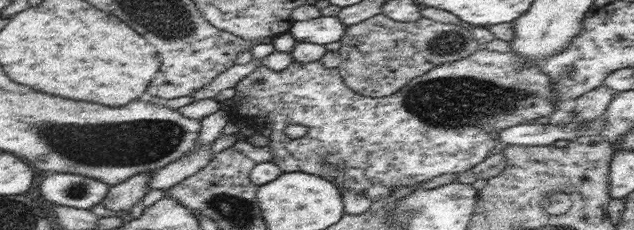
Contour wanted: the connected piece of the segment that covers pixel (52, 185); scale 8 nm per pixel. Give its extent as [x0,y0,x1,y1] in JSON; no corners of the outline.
[41,173,110,209]

